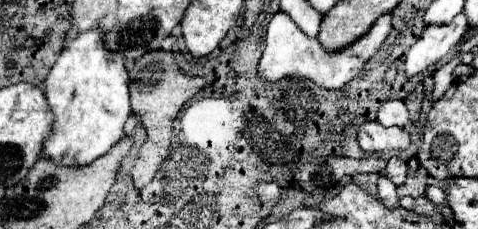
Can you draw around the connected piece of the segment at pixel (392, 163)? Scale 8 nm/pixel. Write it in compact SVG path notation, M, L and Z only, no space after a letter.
M390 158L390 160L388 160L388 166L386 166L386 170L384 170L382 174L384 174L386 178L394 180L396 186L400 186L400 184L406 180L406 170L408 170L408 164L406 164L406 162L402 162L402 160L398 160L398 158Z

